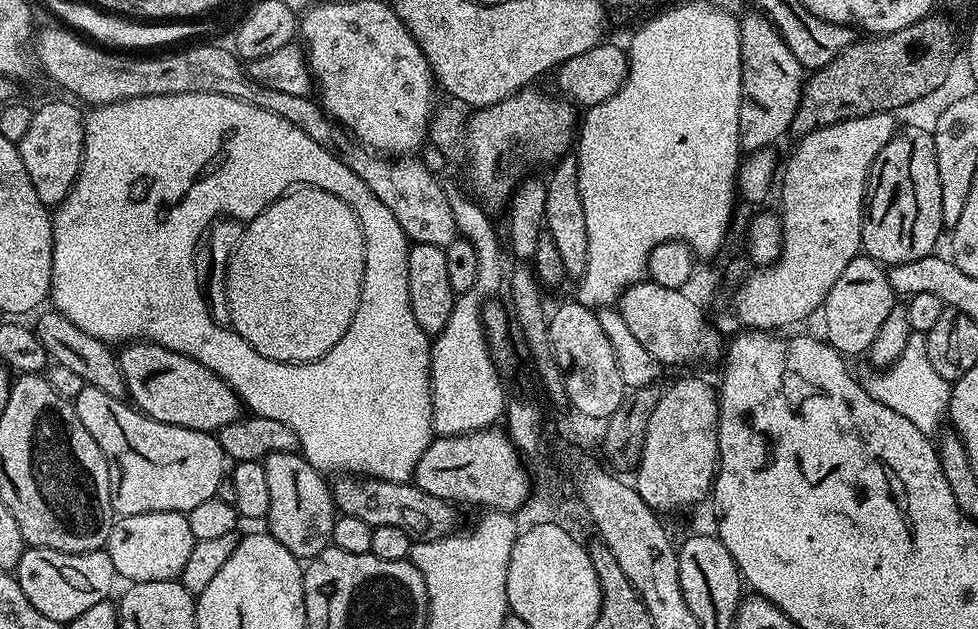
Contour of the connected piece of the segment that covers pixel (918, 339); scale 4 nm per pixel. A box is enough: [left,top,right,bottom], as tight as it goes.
[862,332,950,434]

